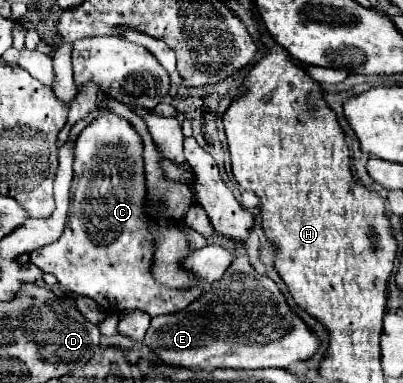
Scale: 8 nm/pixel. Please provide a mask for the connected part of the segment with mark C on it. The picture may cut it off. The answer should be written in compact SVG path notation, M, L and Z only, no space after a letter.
M100 106L100 116L76 138L72 188L76 190L80 180L90 180L86 182L86 194L90 196L100 192L102 200L76 202L72 198L62 236L30 254L32 264L36 264L42 272L54 274L64 290L96 300L108 314L120 314L124 310L136 308L148 312L150 316L174 314L176 310L182 310L192 300L196 300L206 286L220 280L232 262L232 254L226 248L206 246L180 260L180 266L200 280L198 286L174 290L154 280L154 234L150 232L152 218L144 214L146 178L142 148L142 138L134 126L128 120L112 114L108 108Z

